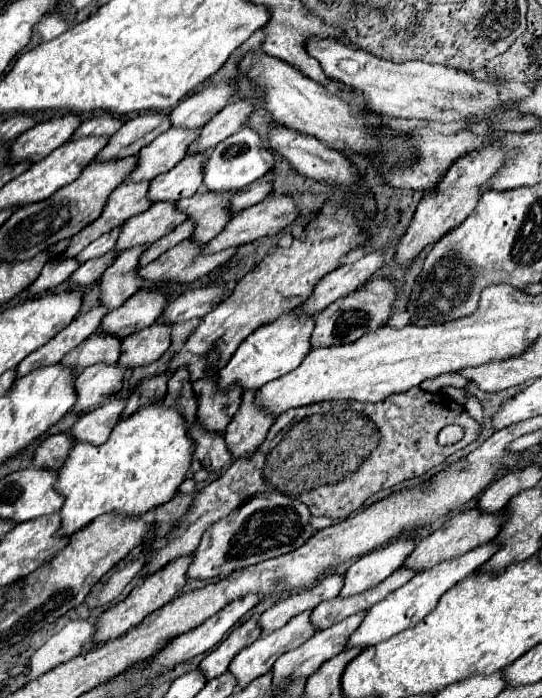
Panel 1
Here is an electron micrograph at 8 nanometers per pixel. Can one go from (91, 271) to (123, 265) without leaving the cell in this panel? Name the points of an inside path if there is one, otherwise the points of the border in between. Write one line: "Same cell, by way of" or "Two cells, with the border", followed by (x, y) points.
Two cells, with the border (97, 283), (98, 280), (101, 278), (101, 275), (105, 272), (105, 269), (107, 269), (107, 267), (109, 267), (109, 265), (118, 257), (118, 254)

